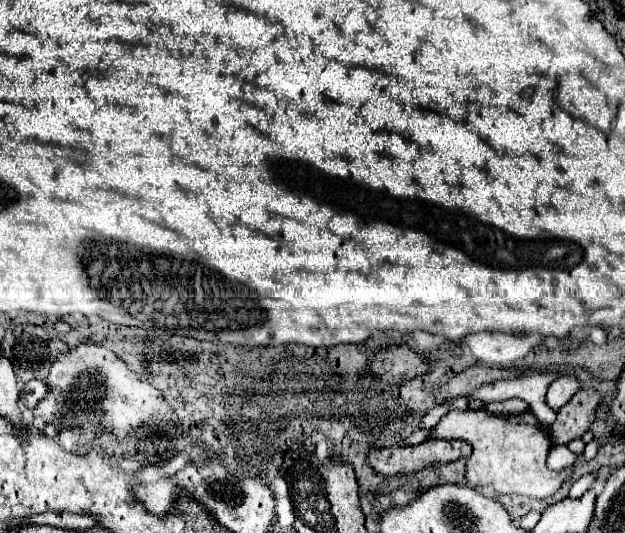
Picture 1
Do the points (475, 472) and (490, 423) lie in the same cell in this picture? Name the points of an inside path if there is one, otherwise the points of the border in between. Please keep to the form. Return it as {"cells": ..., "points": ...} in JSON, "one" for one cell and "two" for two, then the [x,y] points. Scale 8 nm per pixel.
{"cells":"one","points":[[490,450]]}

